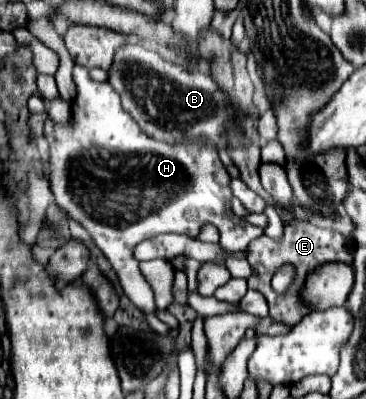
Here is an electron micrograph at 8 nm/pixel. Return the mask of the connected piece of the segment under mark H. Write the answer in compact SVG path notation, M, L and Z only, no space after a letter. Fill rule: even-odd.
M80 65L74 67L74 83L78 89L76 99L72 101L70 121L66 125L58 125L56 121L44 121L44 137L48 141L48 171L50 171L50 189L56 197L56 205L68 213L70 219L78 221L94 239L94 243L102 249L102 253L112 263L114 271L120 277L120 285L130 301L146 311L154 313L154 293L148 281L140 275L138 261L134 261L134 245L148 237L160 233L184 233L196 237L204 223L212 223L220 229L220 245L226 251L242 251L250 245L250 241L258 239L264 231L260 227L248 225L242 221L238 225L236 215L232 211L232 189L230 175L222 161L218 159L218 151L208 143L182 143L168 145L146 137L136 123L130 123L130 117L120 105L120 97L108 83L92 81L88 69ZM98 149L114 151L118 155L98 155Z

